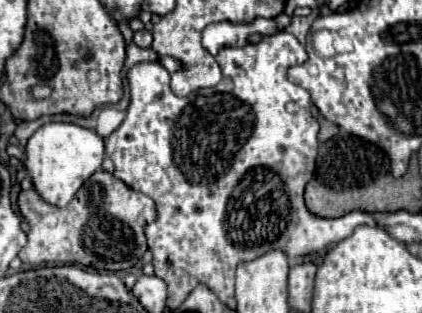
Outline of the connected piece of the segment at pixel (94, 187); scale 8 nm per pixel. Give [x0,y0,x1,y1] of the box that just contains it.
[18,170,156,272]

